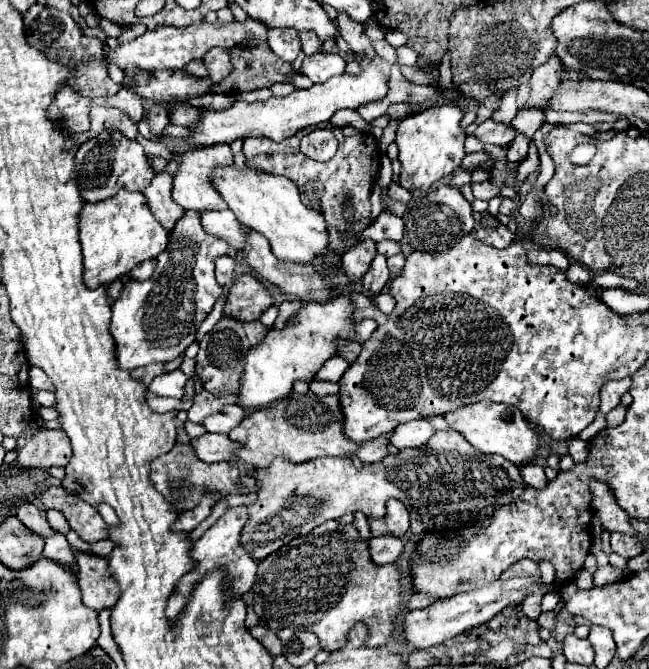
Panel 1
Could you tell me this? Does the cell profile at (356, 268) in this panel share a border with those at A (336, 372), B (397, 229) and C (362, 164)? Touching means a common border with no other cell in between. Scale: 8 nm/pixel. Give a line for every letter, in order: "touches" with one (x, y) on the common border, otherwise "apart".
A: apart
B: touches (368, 238)
C: touches (347, 248)

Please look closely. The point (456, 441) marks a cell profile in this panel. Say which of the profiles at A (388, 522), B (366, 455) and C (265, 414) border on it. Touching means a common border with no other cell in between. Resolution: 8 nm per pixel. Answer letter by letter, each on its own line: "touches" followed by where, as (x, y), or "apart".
A: touches (385, 510)
B: touches (376, 461)
C: touches (309, 460)

